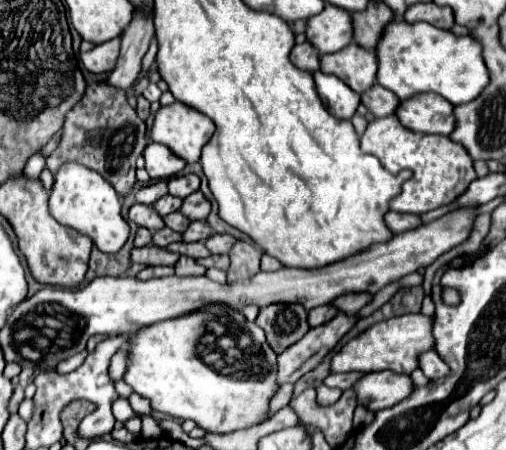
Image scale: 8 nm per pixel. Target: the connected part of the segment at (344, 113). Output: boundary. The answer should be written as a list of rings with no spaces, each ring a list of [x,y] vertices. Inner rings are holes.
[[[314,72],[314,82],[324,106],[332,116],[350,118],[356,112],[360,96],[354,90],[348,90],[348,86],[340,82],[340,78],[324,72]]]

